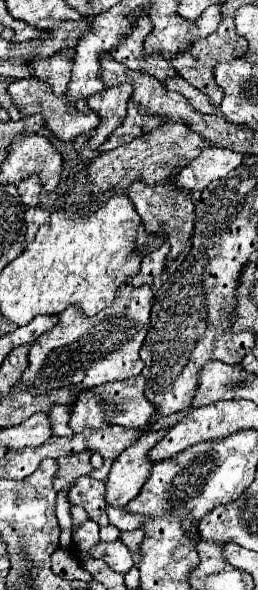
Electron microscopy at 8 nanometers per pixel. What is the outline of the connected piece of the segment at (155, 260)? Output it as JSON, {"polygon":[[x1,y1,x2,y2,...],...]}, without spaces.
{"polygon":[[164,242,158,250,146,254,140,262,140,272,128,280,130,286,142,286,142,284,152,284,156,276,162,274,162,268,164,268,164,260,166,260,166,254,170,250,170,244]]}

